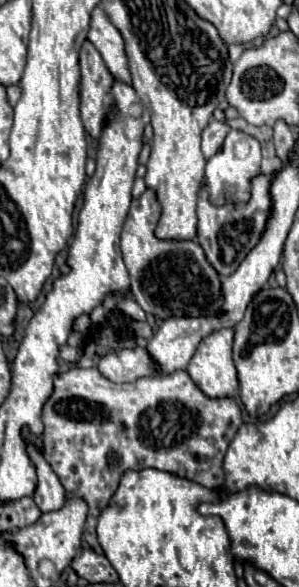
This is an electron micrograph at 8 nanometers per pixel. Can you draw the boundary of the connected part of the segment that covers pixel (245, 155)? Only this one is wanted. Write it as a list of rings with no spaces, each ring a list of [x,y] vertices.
[[[231,131],[225,137],[223,147],[205,165],[205,177],[207,177],[205,185],[207,185],[207,191],[209,191],[209,197],[213,203],[215,203],[215,199],[221,197],[225,183],[235,183],[237,191],[241,193],[241,201],[249,201],[251,181],[257,175],[261,175],[261,145],[257,143],[255,137],[241,133],[241,131]]]

